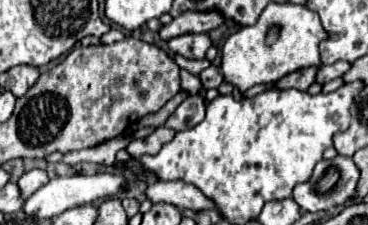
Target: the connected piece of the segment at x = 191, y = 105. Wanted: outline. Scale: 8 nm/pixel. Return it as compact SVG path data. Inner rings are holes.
M196 94L196 96L188 96L172 114L170 118L164 122L166 128L172 130L188 130L190 126L196 126L198 122L202 122L206 112L206 104L204 100Z

